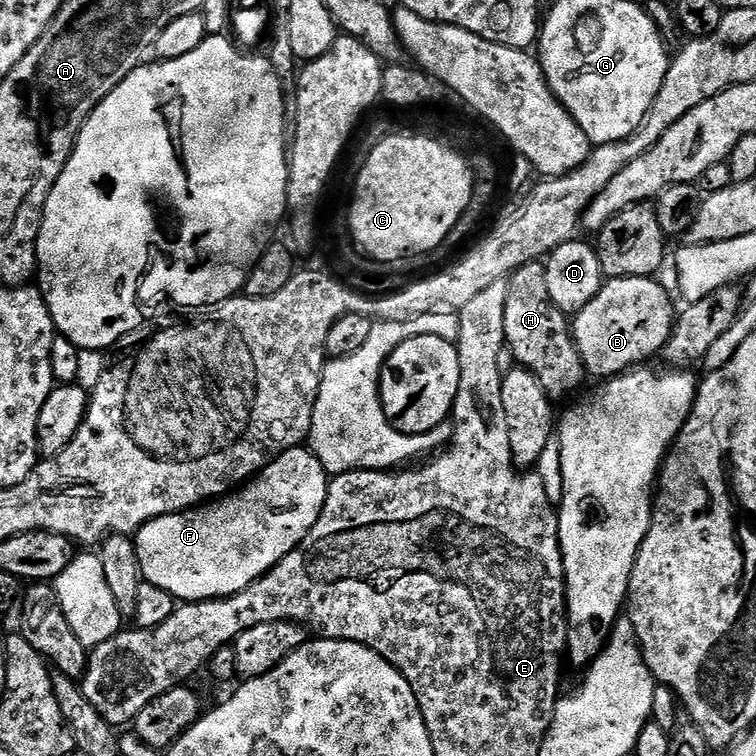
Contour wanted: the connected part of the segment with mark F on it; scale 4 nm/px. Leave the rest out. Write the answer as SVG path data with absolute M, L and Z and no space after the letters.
M304 446L291 448L228 495L186 512L175 512L173 516L159 516L146 522L134 536L143 583L162 586L162 590L180 602L217 600L246 590L246 586L265 576L279 560L290 554L290 550L299 546L302 538L306 538L324 509L329 483L328 471L311 450Z

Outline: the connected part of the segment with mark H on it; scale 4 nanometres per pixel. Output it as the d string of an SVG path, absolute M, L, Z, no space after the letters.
M527 264L507 277L506 322L504 338L507 351L517 365L525 368L546 390L549 398L568 396L586 380L584 363L578 354L576 339L570 331L569 317L552 304L550 290L546 290L545 265Z

